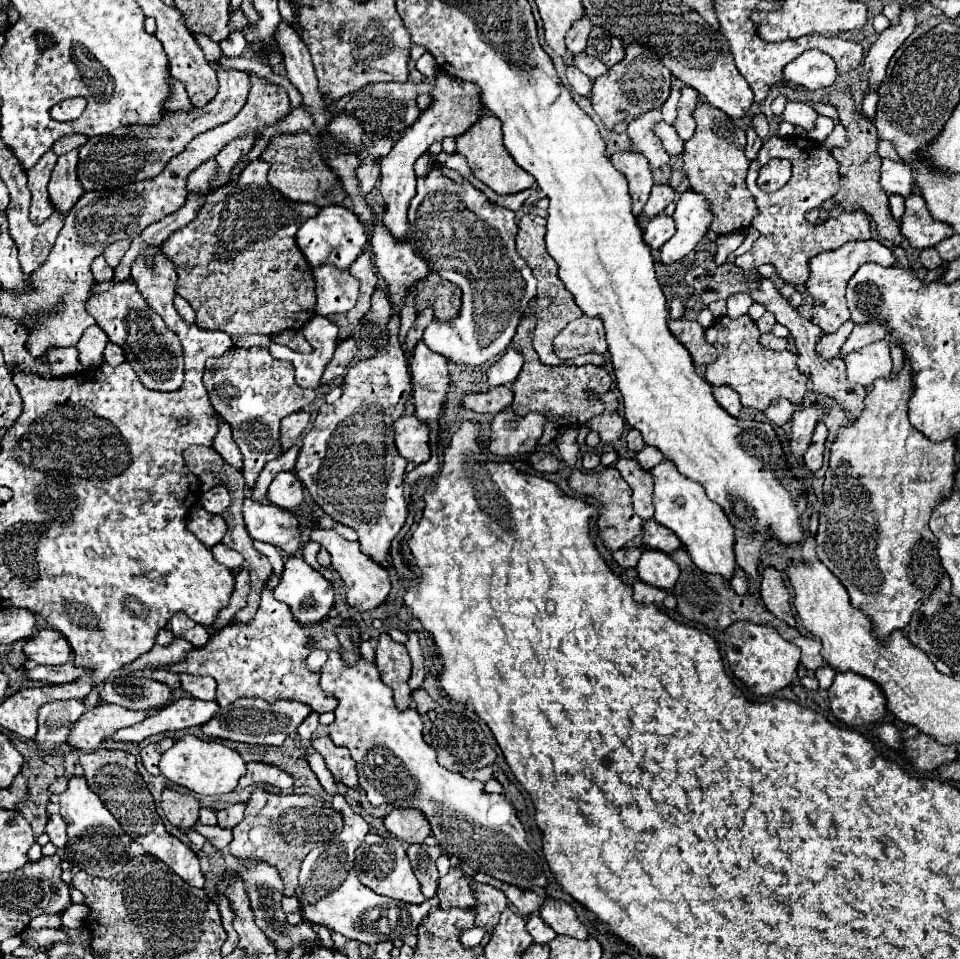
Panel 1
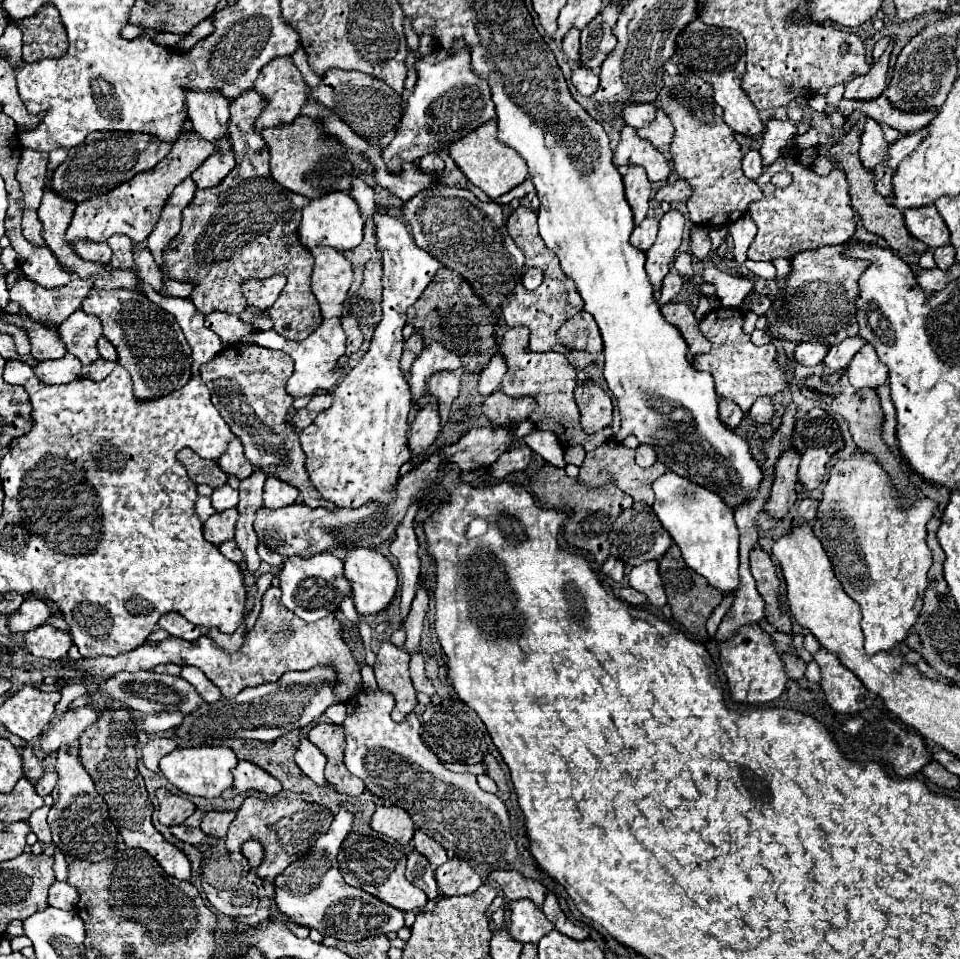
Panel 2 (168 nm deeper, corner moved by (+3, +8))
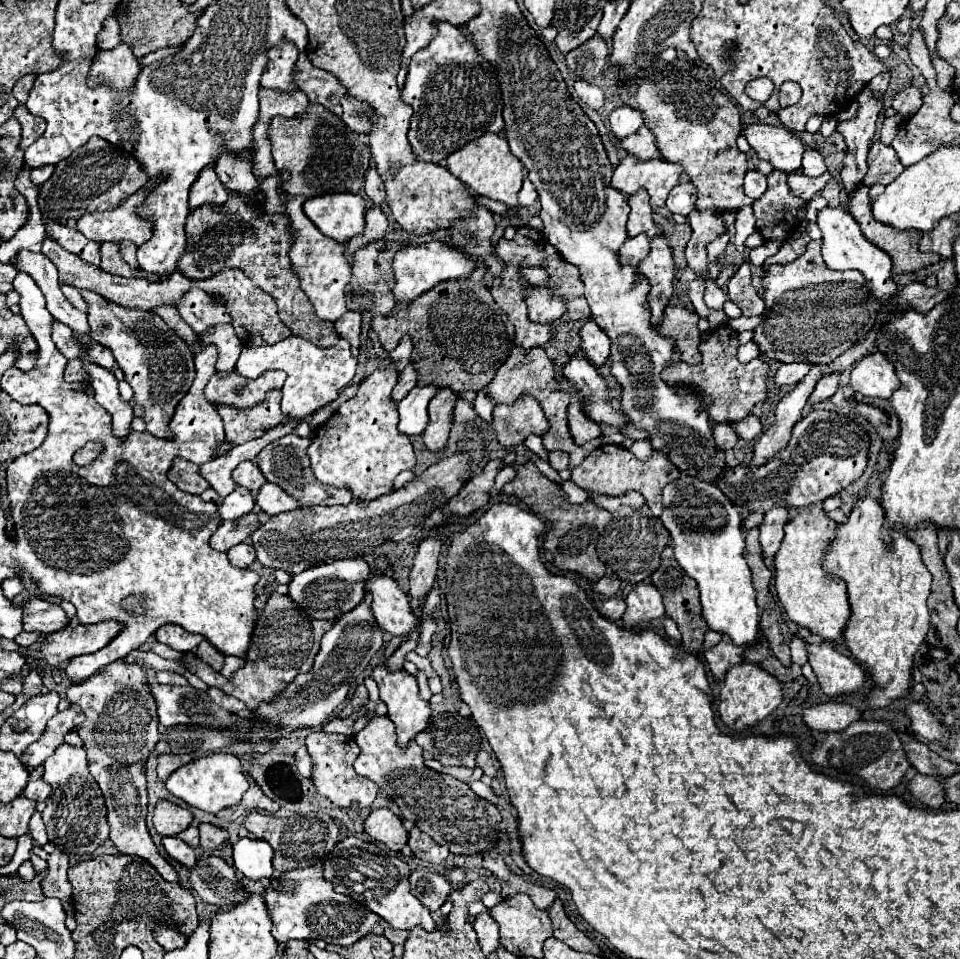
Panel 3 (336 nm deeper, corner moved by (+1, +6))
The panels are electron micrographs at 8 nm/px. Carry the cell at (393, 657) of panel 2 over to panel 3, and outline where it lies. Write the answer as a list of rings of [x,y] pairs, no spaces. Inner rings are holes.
[[[384,665],[374,667],[372,671],[372,679],[378,683],[380,689],[380,699],[388,705],[388,717],[396,727],[396,735],[398,735],[398,745],[400,747],[408,747],[410,741],[428,727],[428,719],[432,715],[430,703],[426,703],[420,695],[418,695],[418,683],[414,675],[408,675],[406,671],[396,671],[396,673],[388,673],[388,669]]]

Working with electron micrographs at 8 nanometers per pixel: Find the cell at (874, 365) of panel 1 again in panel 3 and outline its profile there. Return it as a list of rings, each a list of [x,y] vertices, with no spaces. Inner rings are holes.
[[[876,351],[856,363],[850,375],[850,385],[866,397],[890,399],[900,387],[900,379],[896,377],[894,365],[880,351]]]

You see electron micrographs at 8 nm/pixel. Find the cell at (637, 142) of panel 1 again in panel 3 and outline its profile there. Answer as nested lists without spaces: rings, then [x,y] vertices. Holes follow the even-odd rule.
[[[626,155],[624,161],[614,169],[610,185],[624,195],[634,195],[638,189],[646,189],[650,195],[652,209],[664,207],[668,193],[678,185],[682,167],[664,159],[650,159],[646,163]]]

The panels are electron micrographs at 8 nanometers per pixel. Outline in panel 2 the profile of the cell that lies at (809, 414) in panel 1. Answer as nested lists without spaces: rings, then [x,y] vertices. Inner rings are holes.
[[[790,443],[788,449],[782,451],[782,455],[776,461],[772,493],[764,507],[774,517],[784,517],[790,511],[790,507],[796,503],[798,463],[800,463],[800,453]]]

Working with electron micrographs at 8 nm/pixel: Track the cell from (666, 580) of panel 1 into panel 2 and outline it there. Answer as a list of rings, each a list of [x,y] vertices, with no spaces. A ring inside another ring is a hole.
[[[646,561],[642,565],[632,567],[630,571],[630,585],[644,593],[648,597],[648,603],[662,607],[666,603],[666,595],[664,595],[664,587],[662,587],[662,579],[658,573],[658,561]]]

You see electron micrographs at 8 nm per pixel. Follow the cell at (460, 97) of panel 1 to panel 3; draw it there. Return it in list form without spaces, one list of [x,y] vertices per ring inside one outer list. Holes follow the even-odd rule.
[[[438,21],[436,27],[436,37],[410,61],[402,101],[414,109],[408,131],[414,153],[424,161],[440,163],[488,131],[500,133],[504,121],[502,93],[494,65],[480,57],[478,47],[462,27],[448,21]]]

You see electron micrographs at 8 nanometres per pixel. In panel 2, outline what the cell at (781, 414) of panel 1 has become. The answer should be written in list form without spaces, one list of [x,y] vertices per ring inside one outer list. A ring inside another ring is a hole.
[[[758,397],[748,411],[748,417],[752,417],[758,423],[770,423],[774,417],[774,401],[772,397]]]

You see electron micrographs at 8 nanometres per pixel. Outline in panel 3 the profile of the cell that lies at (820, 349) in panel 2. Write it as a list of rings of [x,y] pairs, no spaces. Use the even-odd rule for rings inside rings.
[[[790,363],[790,365],[782,365],[776,375],[774,375],[774,383],[776,387],[784,387],[784,385],[796,385],[798,381],[804,379],[804,375],[810,371],[812,365],[808,363]]]

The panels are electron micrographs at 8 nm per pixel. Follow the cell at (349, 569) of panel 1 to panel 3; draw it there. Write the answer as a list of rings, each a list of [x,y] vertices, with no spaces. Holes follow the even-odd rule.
[[[370,575],[366,591],[372,593],[372,613],[380,629],[394,637],[410,639],[418,627],[418,615],[412,611],[406,593],[388,575]]]

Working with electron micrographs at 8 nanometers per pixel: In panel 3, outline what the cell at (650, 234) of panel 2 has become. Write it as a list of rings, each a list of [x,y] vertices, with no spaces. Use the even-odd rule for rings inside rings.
[[[638,235],[638,237],[632,237],[628,239],[620,251],[618,251],[618,261],[622,265],[632,265],[636,267],[650,251],[650,241],[646,239],[646,235]]]

